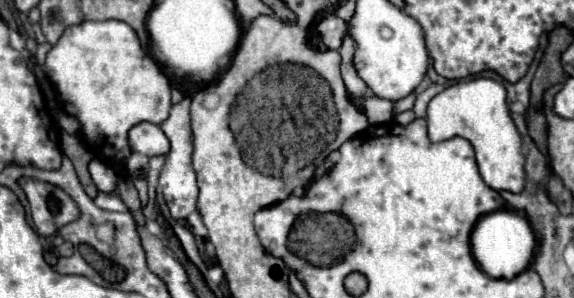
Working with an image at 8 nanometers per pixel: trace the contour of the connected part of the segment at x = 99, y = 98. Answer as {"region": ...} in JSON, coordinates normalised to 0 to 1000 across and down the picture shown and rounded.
{"region":[[[209,67],[143,74],[125,94],[115,94],[105,134],[84,174],[77,235],[84,262],[98,282],[111,383],[125,383],[139,403],[146,470],[164,503],[164,517],[171,503],[185,523],[206,530],[213,550],[220,550],[230,517],[223,497],[223,436],[240,409],[282,416],[293,396],[293,376],[300,362],[296,265],[247,168],[237,107]]]}

